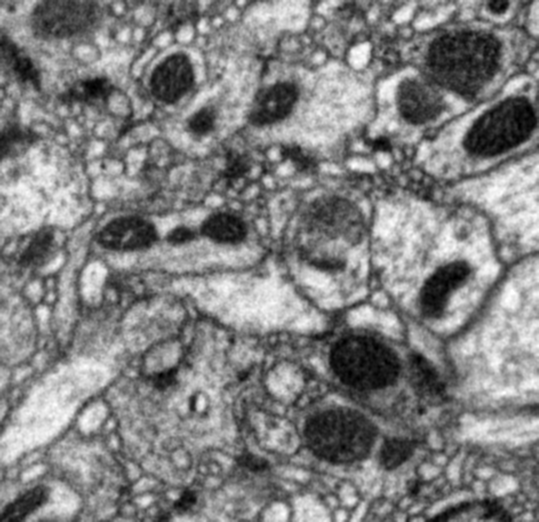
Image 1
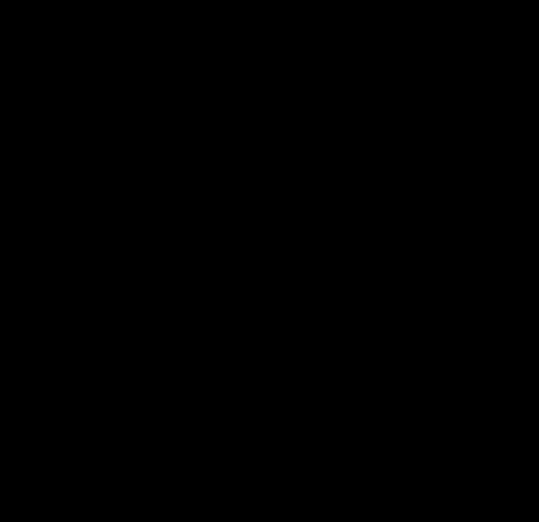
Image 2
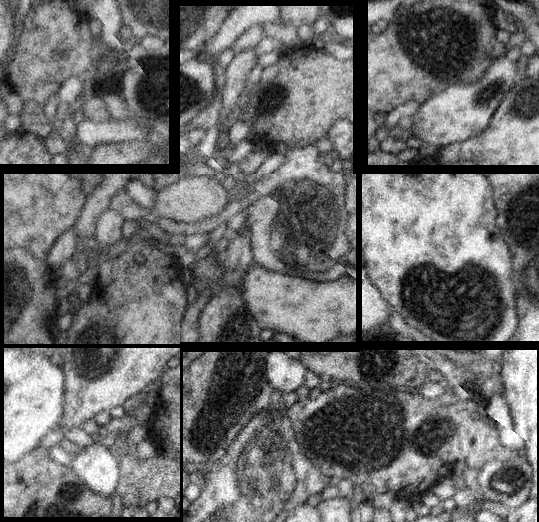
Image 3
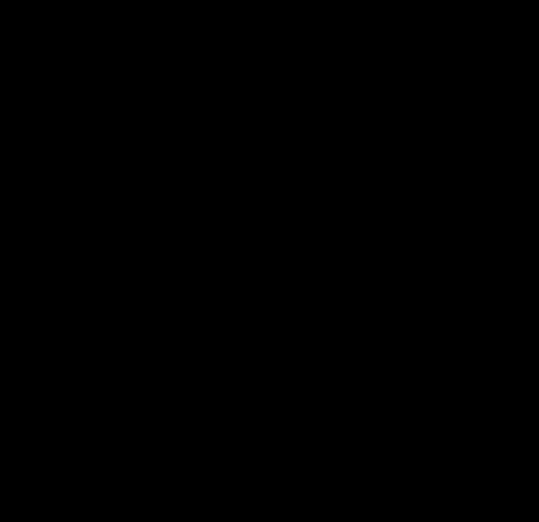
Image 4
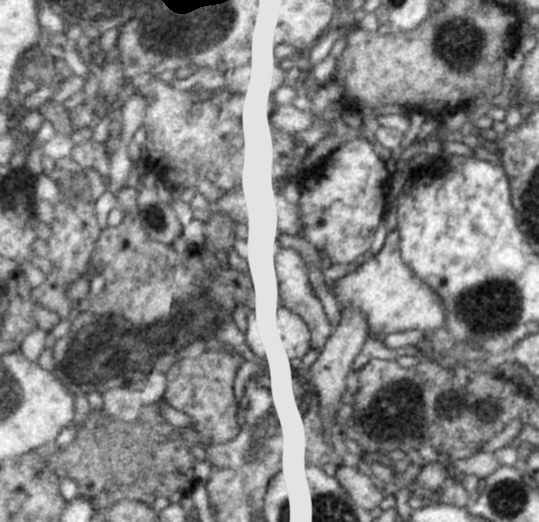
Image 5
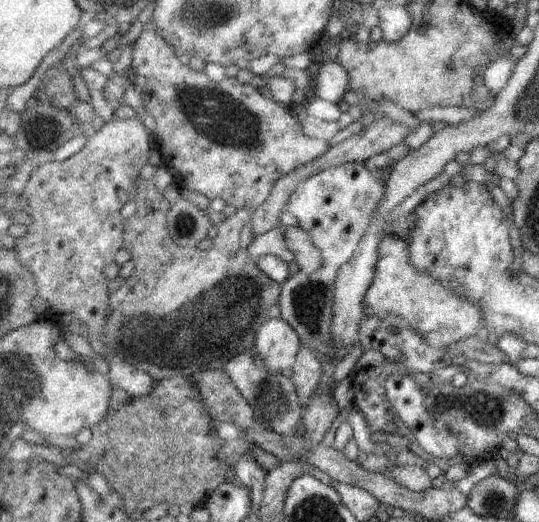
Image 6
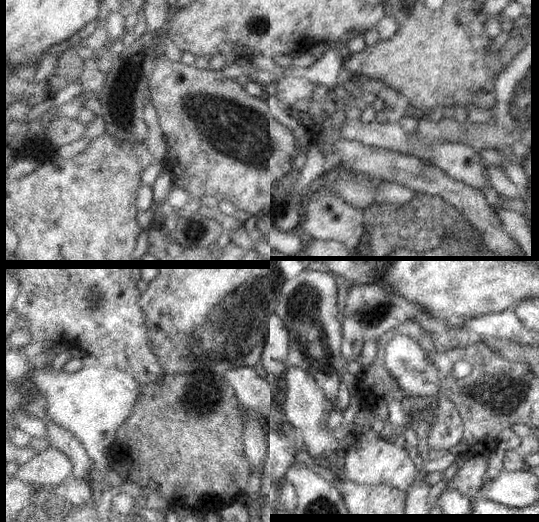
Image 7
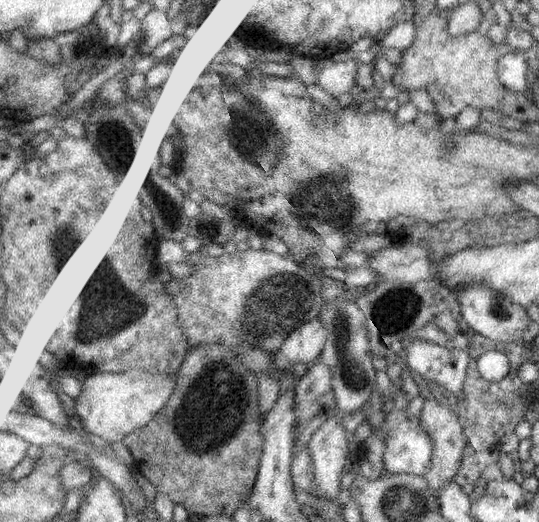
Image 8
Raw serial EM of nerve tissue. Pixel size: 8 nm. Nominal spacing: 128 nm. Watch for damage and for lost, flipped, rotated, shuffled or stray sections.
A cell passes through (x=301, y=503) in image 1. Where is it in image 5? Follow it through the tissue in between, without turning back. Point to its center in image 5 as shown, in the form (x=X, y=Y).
(x=360, y=485)

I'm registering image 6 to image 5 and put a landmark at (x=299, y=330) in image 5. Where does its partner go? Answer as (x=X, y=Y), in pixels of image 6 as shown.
(x=284, y=340)

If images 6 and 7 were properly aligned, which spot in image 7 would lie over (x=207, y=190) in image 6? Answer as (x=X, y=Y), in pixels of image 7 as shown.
(x=211, y=193)

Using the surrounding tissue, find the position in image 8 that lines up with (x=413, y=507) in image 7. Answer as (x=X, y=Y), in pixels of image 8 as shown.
(x=424, y=519)

